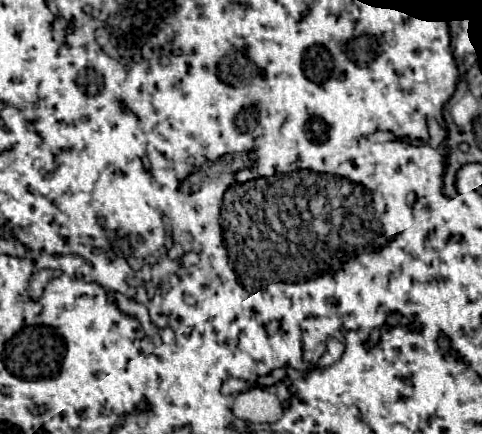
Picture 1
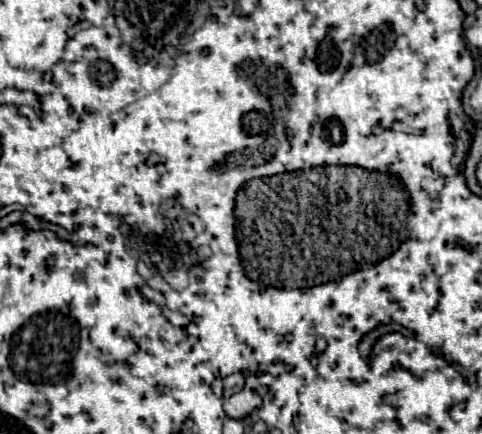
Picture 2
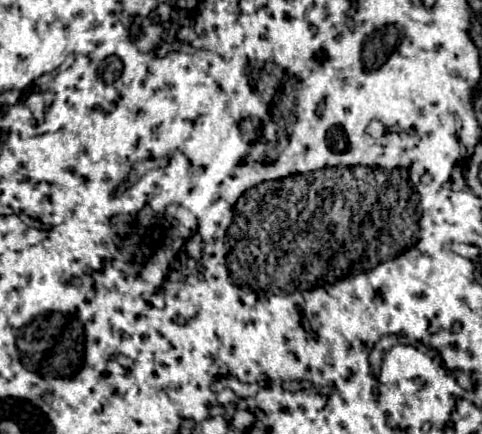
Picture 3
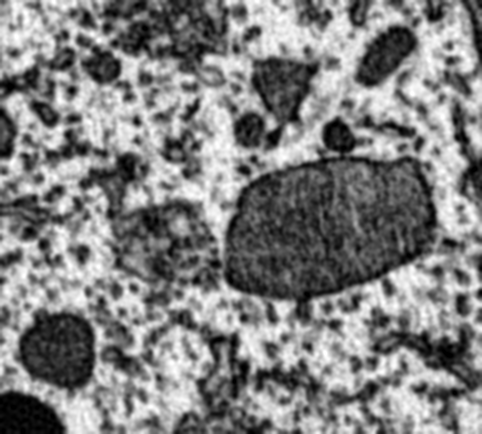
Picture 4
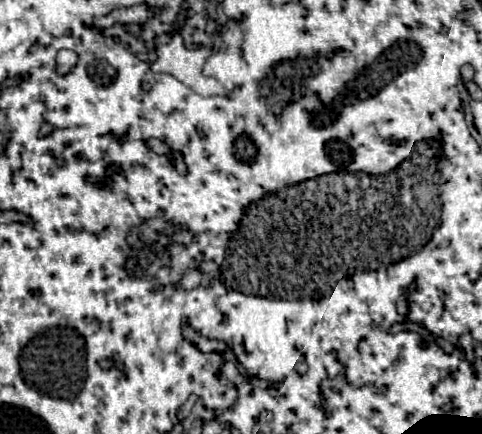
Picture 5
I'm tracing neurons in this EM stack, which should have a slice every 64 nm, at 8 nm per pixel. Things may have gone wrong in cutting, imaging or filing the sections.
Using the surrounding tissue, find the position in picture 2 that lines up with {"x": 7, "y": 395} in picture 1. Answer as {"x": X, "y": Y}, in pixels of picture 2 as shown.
{"x": 6, "y": 397}

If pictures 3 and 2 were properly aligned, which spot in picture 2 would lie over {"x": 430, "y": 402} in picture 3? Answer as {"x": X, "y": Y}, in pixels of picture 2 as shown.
{"x": 429, "y": 394}

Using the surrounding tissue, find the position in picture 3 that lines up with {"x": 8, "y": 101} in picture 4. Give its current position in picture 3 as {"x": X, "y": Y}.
{"x": 12, "y": 105}

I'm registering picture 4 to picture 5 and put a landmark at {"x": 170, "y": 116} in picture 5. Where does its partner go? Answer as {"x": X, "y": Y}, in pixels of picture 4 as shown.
{"x": 174, "y": 103}

